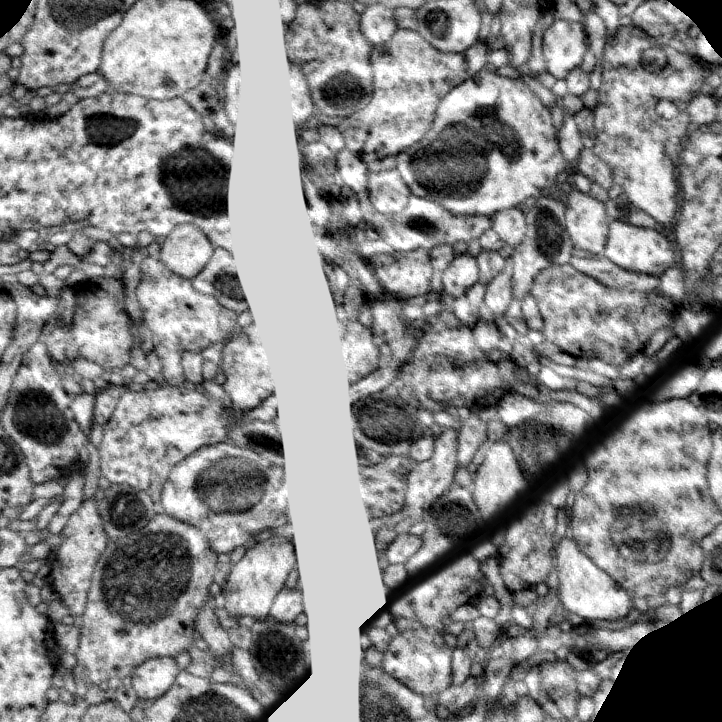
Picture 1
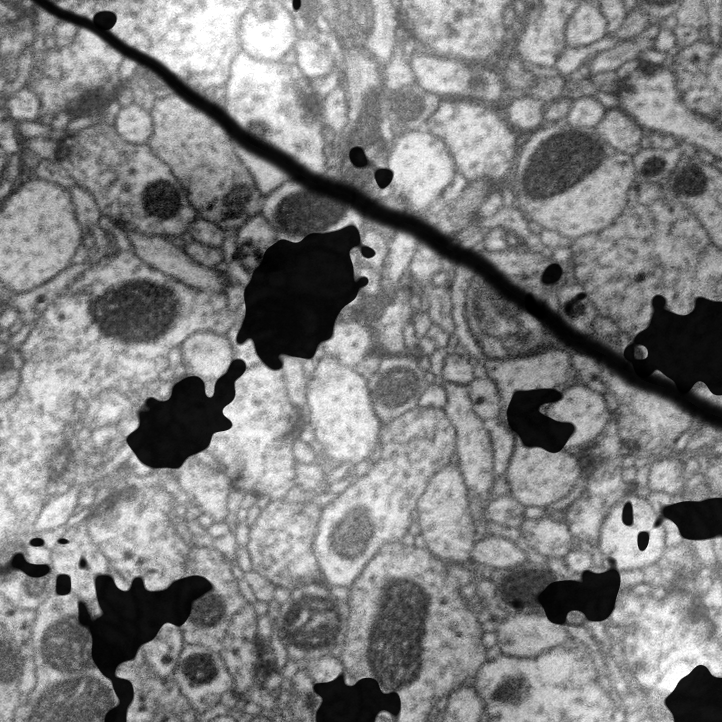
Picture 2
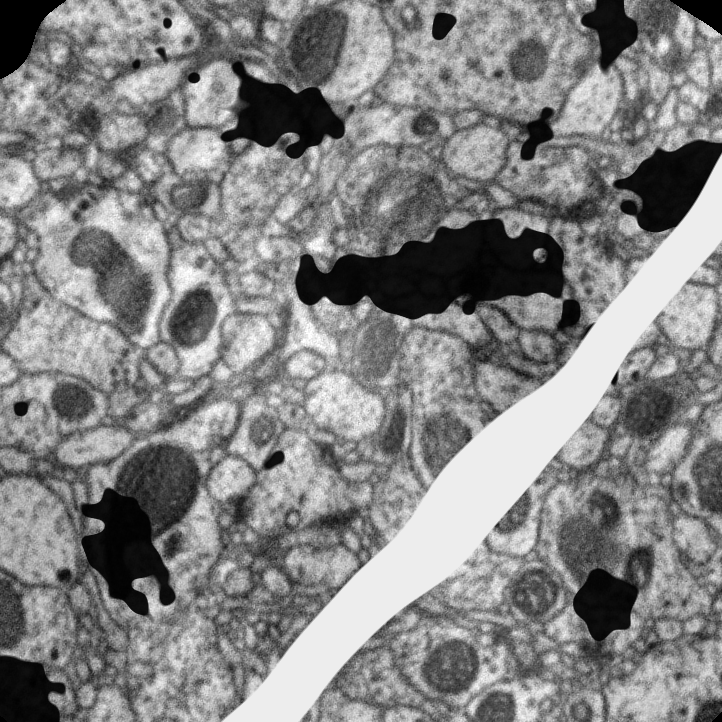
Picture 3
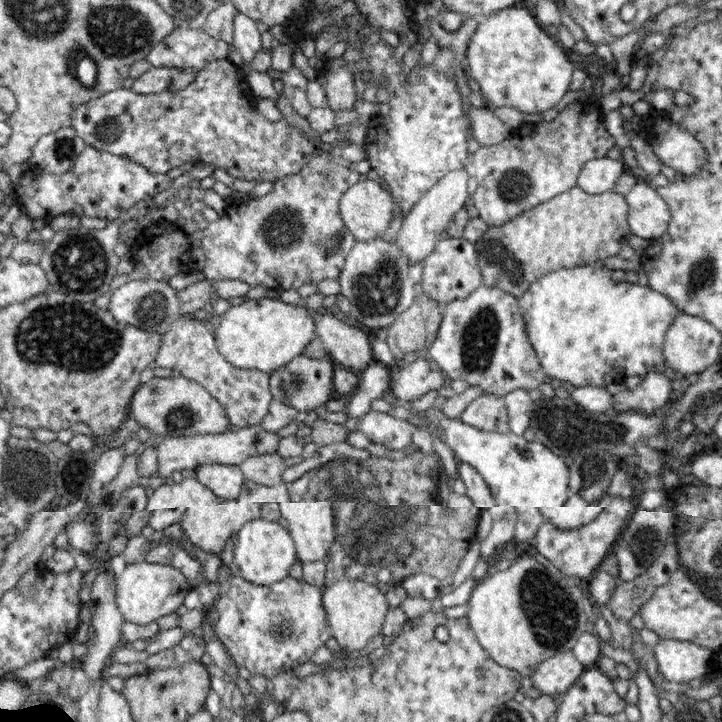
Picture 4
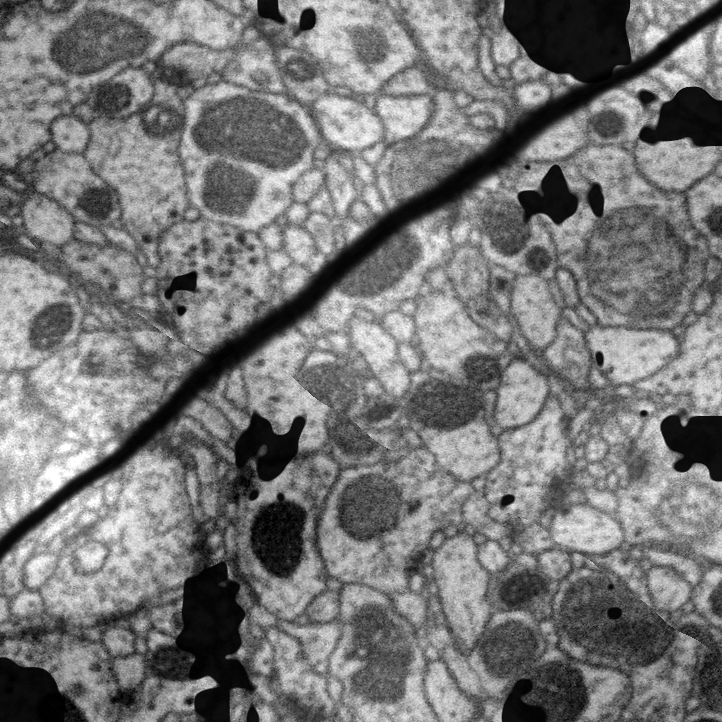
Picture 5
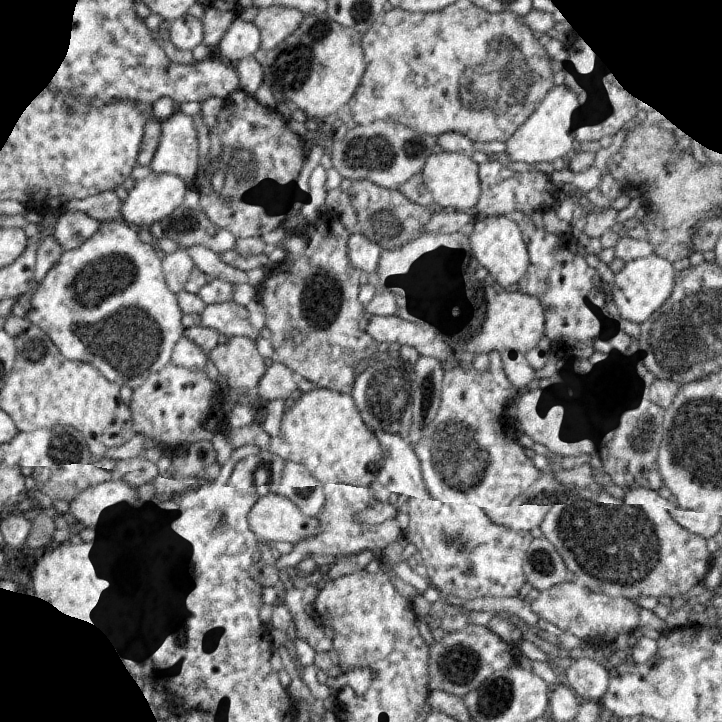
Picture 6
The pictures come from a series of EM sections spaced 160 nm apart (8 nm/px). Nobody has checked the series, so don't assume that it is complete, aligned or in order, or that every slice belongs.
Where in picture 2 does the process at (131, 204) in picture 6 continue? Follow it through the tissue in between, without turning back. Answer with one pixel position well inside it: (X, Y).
(421, 168)

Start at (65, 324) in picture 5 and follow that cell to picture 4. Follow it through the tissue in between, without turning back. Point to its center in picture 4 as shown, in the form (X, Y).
(515, 65)

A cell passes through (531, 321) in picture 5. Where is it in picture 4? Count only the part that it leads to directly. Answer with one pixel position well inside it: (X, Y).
(356, 610)

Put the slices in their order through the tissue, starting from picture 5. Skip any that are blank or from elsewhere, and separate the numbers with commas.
5, 6, 1, 3, 2, 4

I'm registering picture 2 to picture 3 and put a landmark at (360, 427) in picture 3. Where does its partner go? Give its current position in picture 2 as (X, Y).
(321, 430)

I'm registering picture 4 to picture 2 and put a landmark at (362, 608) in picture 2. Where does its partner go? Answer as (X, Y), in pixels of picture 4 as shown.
(92, 312)

